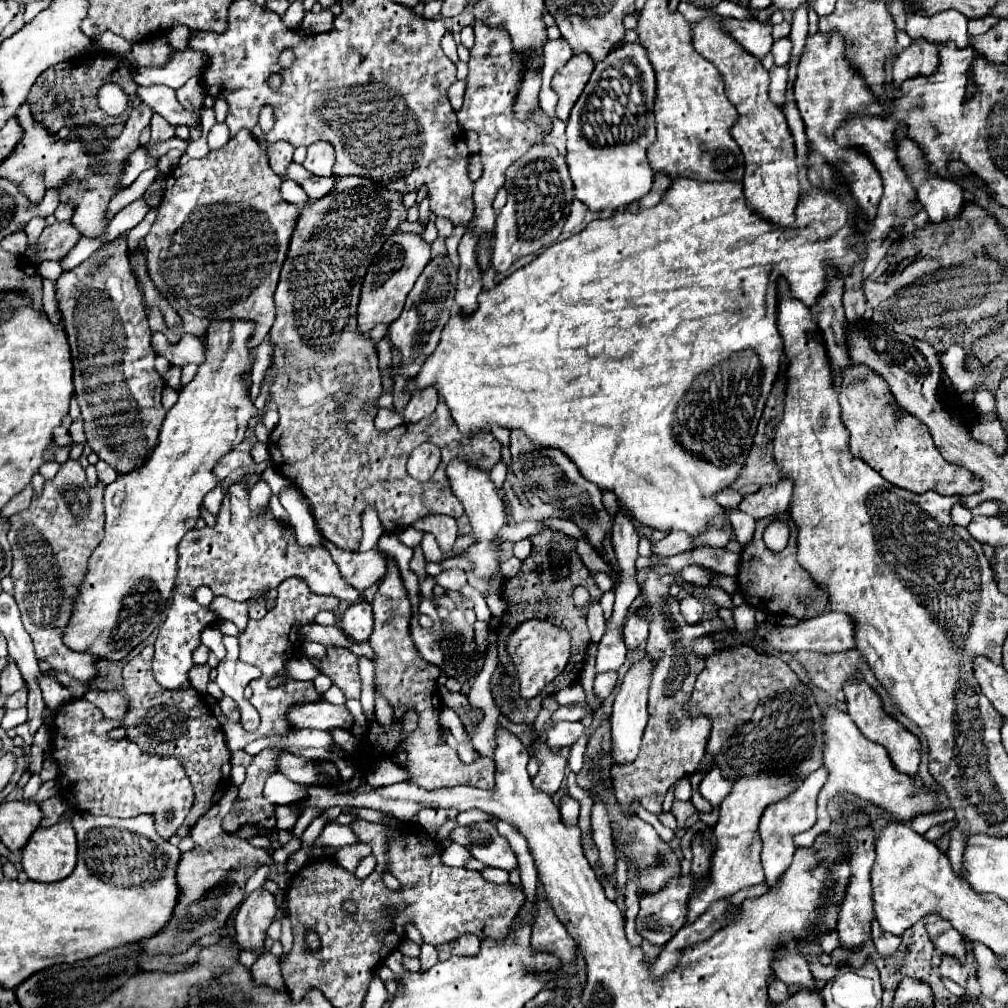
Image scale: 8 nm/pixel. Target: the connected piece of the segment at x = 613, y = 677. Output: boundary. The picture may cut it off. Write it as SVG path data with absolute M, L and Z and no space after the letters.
M616 673L596 675L596 679L594 679L594 695L598 697L598 701L604 701L610 695L610 691L616 685L616 681L618 681L618 675Z

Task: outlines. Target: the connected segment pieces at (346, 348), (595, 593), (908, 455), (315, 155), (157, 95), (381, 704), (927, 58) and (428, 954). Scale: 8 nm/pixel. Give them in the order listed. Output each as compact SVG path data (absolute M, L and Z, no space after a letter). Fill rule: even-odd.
M334 177L334 191L300 207L300 215L274 295L276 321L268 335L274 353L264 377L270 379L270 399L276 403L280 413L280 421L272 429L268 441L272 465L276 473L292 481L310 501L314 521L324 539L346 551L354 551L354 545L358 545L358 541L362 539L362 513L366 507L374 507L378 511L386 533L398 533L410 527L414 521L434 513L450 515L454 519L462 517L462 503L454 497L450 481L446 477L448 463L456 457L462 461L470 461L472 467L480 467L482 471L492 471L492 467L500 461L502 451L488 429L474 437L462 437L462 433L456 431L454 419L450 417L450 411L446 409L446 405L442 405L442 401L438 403L432 417L410 425L410 437L388 437L388 433L378 433L372 425L368 425L372 423L372 419L364 419L370 417L364 415L364 399L374 399L374 395L382 395L382 385L378 351L372 339L358 331L356 311L362 279L370 267L370 261L382 249L384 241L396 231L396 227L406 221L406 207L402 203L402 197L404 195L400 191L386 191L382 183L368 177ZM424 441L438 445L442 451L442 459L434 477L426 483L420 483L406 473L406 459L410 451Z
M544 529L544 531L540 531L538 535L532 537L532 545L534 545L534 547L532 547L532 553L530 553L528 559L524 559L520 573L518 573L514 579L506 579L506 581L504 581L504 585L506 585L506 587L504 587L504 589L506 589L506 599L508 599L510 607L514 607L514 609L512 609L510 621L508 621L510 629L504 625L504 627L498 631L498 635L504 635L504 639L506 639L508 633L512 633L512 631L514 631L522 621L526 621L526 619L545 619L551 622L553 620L556 625L569 632L575 645L572 659L568 661L566 669L564 669L538 697L534 697L534 699L522 699L522 697L518 697L518 699L512 699L514 705L504 705L504 695L500 693L500 687L498 687L500 671L496 671L496 673L492 675L494 699L496 699L496 703L500 705L500 711L502 711L512 723L532 723L532 721L536 719L540 707L542 707L542 699L544 699L544 697L554 695L556 691L560 691L560 689L572 685L572 683L578 679L578 675L580 675L580 671L582 671L582 659L584 659L586 647L591 643L591 639L588 627L586 627L586 609L578 611L578 609L572 605L572 601L570 601L570 591L572 591L572 587L576 587L576 585L584 585L584 587L590 591L592 601L598 601L598 597L600 597L600 593L602 593L602 591L596 587L596 583L592 581L590 571L588 571L586 565L582 563L580 555L576 553L576 541L574 541L572 537L568 537L568 535L560 533L560 531ZM532 573L536 573L536 577L534 577L532 581L526 581L526 583L524 583L524 579L532 577ZM532 595L540 595L540 597L532 597ZM516 605L518 605L518 609L516 609Z
M848 365L842 369L840 409L842 423L850 431L850 453L868 463L892 485L914 493L936 491L940 495L970 495L982 489L978 475L966 467L946 463L932 441L930 429L902 409L890 393L886 379L866 369L866 365Z
M318 141L318 143L308 147L308 155L306 155L306 161L302 165L314 175L328 177L328 175L332 175L334 161L336 161L334 147L328 141Z
M150 85L150 87L140 87L136 93L142 99L142 103L146 103L154 113L162 115L170 125L194 125L198 121L198 115L188 113L178 103L172 87Z
M376 697L376 719L380 719L380 723L388 729L390 723L392 723L392 709L390 709L390 703L384 699L384 697Z
M914 39L894 61L894 87L900 89L906 79L918 75L932 75L934 69L938 69L938 47L924 39Z
M422 945L422 953L420 953L420 961L422 961L422 969L420 971L424 971L424 969L430 969L432 965L436 965L438 963L438 955L436 955L436 949L432 947L432 945Z

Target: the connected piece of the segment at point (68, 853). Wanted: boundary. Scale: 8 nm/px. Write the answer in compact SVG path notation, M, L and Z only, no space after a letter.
M62 819L50 827L38 827L22 849L22 869L32 881L42 883L60 881L72 873L74 865L76 865L76 833L68 819Z

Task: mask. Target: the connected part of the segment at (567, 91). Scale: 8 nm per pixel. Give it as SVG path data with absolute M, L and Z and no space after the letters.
M586 53L574 55L562 69L556 71L552 77L552 89L558 93L558 105L556 105L556 115L566 123L568 115L580 97L584 85L588 83L590 75L594 71L594 63Z

